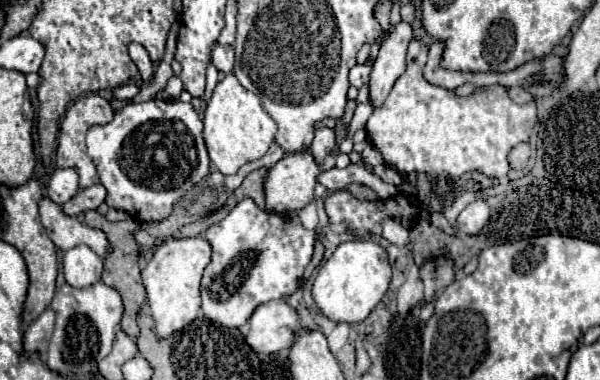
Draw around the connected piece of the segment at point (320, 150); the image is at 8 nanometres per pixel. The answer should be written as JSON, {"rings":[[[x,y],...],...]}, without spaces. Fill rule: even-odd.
{"rings":[[[322,127],[322,129],[318,129],[318,131],[314,133],[314,141],[312,141],[312,145],[310,145],[310,153],[312,153],[312,157],[316,159],[316,163],[322,165],[324,157],[326,157],[330,151],[334,151],[334,147],[336,147],[336,135],[334,135],[334,131],[328,129],[328,127]]]}

